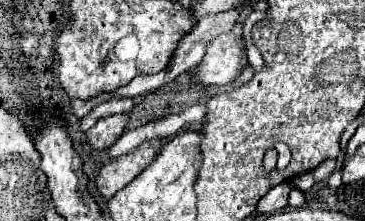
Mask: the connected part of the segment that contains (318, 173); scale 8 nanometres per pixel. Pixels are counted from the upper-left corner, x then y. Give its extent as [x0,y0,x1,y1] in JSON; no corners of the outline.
[314,158,336,182]

